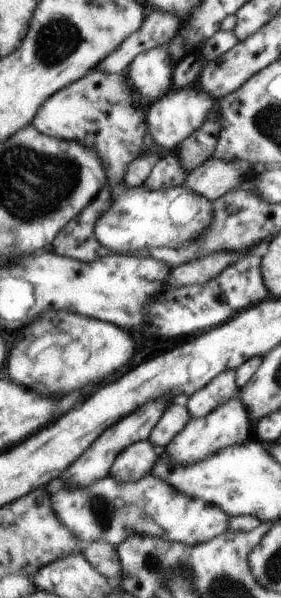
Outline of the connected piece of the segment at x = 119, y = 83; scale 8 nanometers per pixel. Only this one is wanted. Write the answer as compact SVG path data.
M103 69L91 71L81 80L62 88L56 95L53 95L36 114L32 125L39 132L51 135L66 141L75 141L86 145L104 161L108 183L106 189L113 194L113 190L124 182L124 178L130 169L130 164L135 162L145 153L144 138L148 132L147 111L139 110L133 104L133 86L129 84L126 74L108 73Z

